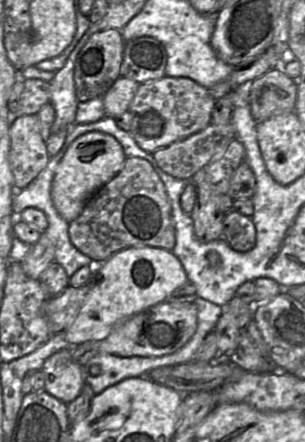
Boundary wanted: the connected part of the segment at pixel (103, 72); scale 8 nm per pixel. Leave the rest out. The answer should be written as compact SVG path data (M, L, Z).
M118 29L94 33L80 50L74 65L75 94L79 102L101 98L120 75L124 39Z

